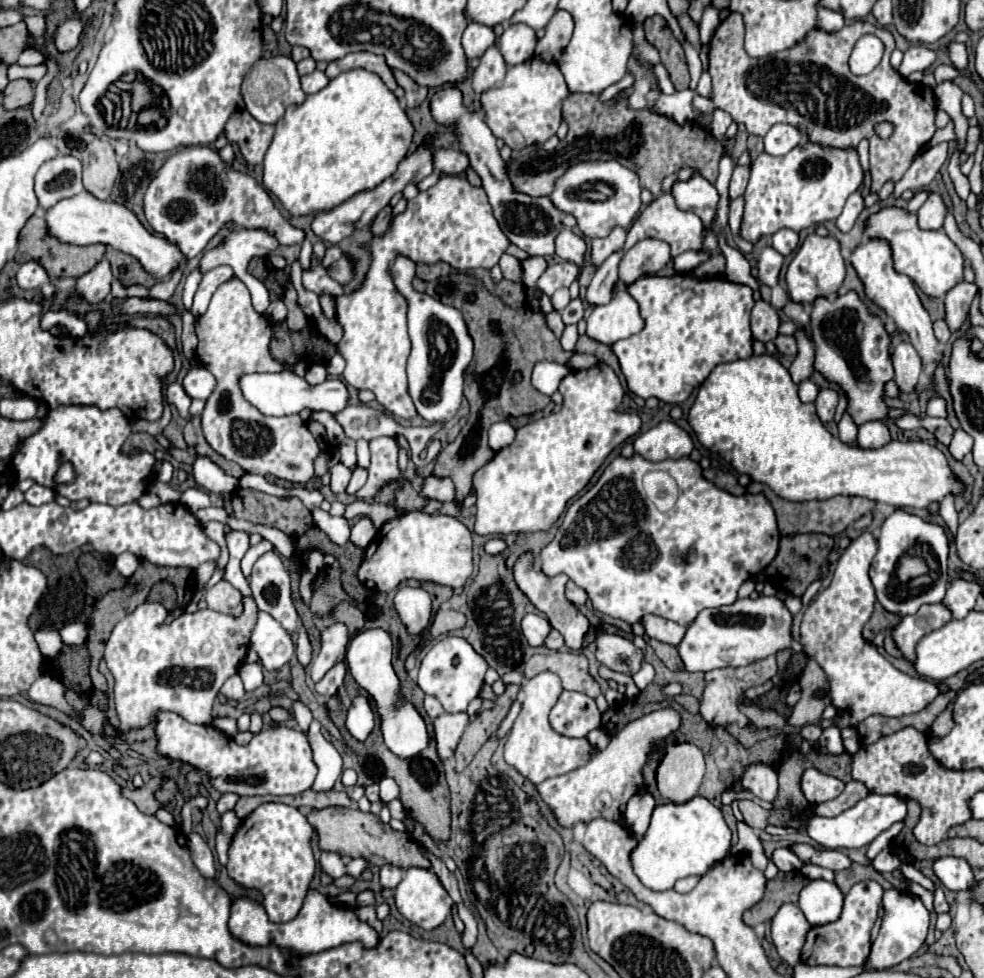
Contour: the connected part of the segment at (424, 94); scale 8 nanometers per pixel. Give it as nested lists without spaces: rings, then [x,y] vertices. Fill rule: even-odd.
[[[394,70],[394,74],[396,74],[398,84],[406,90],[406,104],[408,104],[408,108],[418,108],[418,106],[428,98],[428,88],[418,86],[418,84],[416,84],[410,76],[406,76],[404,72]]]

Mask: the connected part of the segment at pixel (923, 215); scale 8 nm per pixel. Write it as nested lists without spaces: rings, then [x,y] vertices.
[[[930,194],[924,206],[918,210],[918,224],[924,230],[940,230],[946,218],[946,204],[940,194]]]

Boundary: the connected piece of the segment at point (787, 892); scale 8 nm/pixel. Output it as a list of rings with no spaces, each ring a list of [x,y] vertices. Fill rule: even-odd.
[[[778,872],[774,880],[768,880],[766,884],[766,894],[764,898],[752,906],[748,912],[744,912],[744,922],[748,926],[758,926],[778,912],[778,908],[784,902],[798,902],[800,890],[808,884],[808,878],[802,872]]]

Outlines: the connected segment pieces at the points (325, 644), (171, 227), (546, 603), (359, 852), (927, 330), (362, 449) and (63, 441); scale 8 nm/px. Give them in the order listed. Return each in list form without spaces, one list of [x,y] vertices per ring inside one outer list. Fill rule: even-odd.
[[[334,622],[330,628],[322,630],[320,640],[322,640],[320,654],[310,664],[310,676],[314,682],[318,682],[336,662],[342,662],[346,658],[350,634],[348,634],[346,624]]]
[[[204,146],[184,148],[166,160],[146,190],[144,214],[152,230],[176,242],[188,260],[198,256],[226,222],[236,222],[240,228],[264,228],[284,246],[304,240],[304,232],[282,218],[269,194],[254,178],[228,170],[218,152]]]
[[[520,556],[520,566],[514,566],[514,580],[518,584],[518,588],[528,596],[528,600],[540,610],[546,614],[546,618],[550,620],[552,628],[556,628],[564,640],[566,640],[566,646],[572,648],[572,650],[580,650],[582,646],[582,640],[590,628],[590,622],[588,618],[578,610],[574,608],[574,604],[570,604],[570,600],[566,600],[564,596],[564,586],[568,582],[568,576],[566,574],[558,574],[558,576],[546,576],[538,564],[536,564],[536,558],[532,556]]]
[[[330,806],[330,808],[322,808],[322,810],[312,810],[306,814],[306,818],[310,820],[314,832],[318,834],[320,850],[332,850],[332,852],[338,852],[342,856],[370,856],[366,860],[372,866],[394,864],[398,868],[410,868],[410,866],[430,868],[430,862],[422,856],[420,846],[416,852],[416,842],[408,832],[402,834],[402,838],[400,838],[400,832],[394,832],[390,828],[390,824],[384,824],[372,812]]]
[[[866,240],[864,244],[860,244],[852,252],[850,262],[856,268],[858,276],[862,278],[864,292],[868,294],[868,298],[872,298],[874,304],[878,304],[882,310],[886,310],[886,314],[894,318],[896,326],[910,336],[912,346],[918,350],[918,354],[920,354],[920,358],[924,362],[924,374],[928,378],[932,378],[934,368],[936,368],[936,362],[942,358],[940,352],[936,352],[936,342],[938,340],[936,340],[934,330],[932,330],[932,320],[930,320],[928,312],[924,310],[924,306],[922,306],[920,298],[918,298],[918,292],[916,292],[914,282],[908,276],[898,274],[894,270],[890,246],[886,242],[880,242],[880,240],[870,240],[870,242]]]
[[[365,440],[357,441],[356,454],[357,454],[357,466],[367,469],[370,465],[370,451],[367,441]]]
[[[62,406],[62,408],[52,410],[48,414],[44,426],[40,428],[40,432],[30,436],[30,440],[26,440],[26,444],[22,444],[22,448],[18,448],[18,452],[14,452],[12,466],[14,466],[14,472],[16,472],[18,480],[32,478],[42,486],[50,486],[50,488],[56,486],[54,490],[60,496],[66,496],[68,500],[76,502],[76,500],[88,498],[90,502],[102,502],[102,504],[110,504],[110,506],[120,506],[120,504],[126,504],[126,502],[134,502],[140,494],[144,494],[146,484],[152,478],[150,468],[154,464],[154,456],[148,454],[148,452],[138,452],[136,450],[132,458],[124,456],[120,452],[120,448],[122,448],[122,444],[124,444],[128,434],[130,434],[130,424],[128,424],[128,420],[124,418],[124,414],[118,408],[100,412],[94,406]],[[64,460],[72,462],[76,472],[78,472],[78,478],[76,478],[74,484],[54,484],[54,474],[56,474],[58,466]]]

